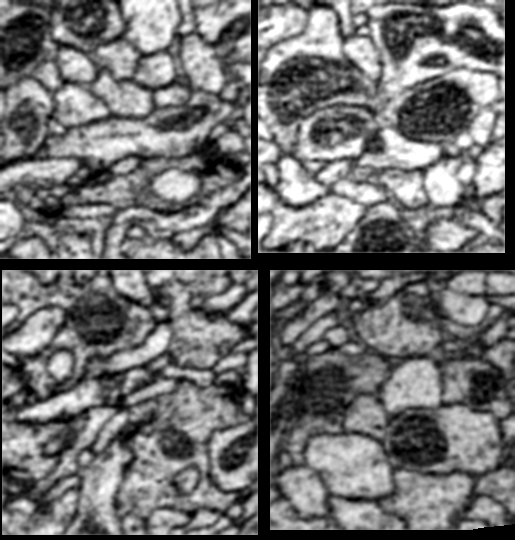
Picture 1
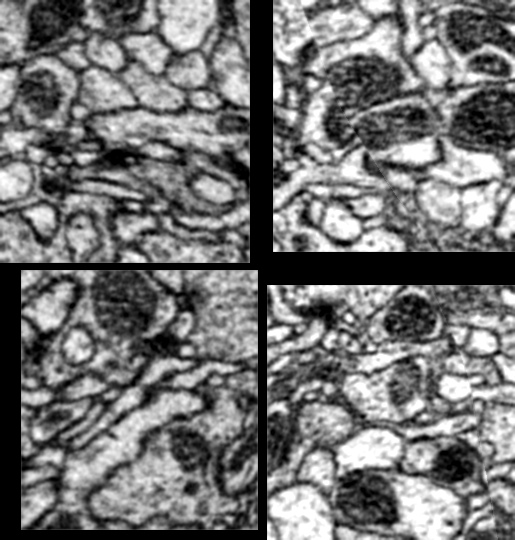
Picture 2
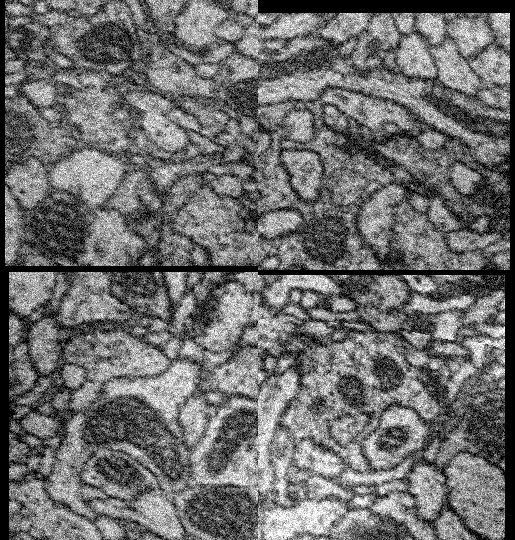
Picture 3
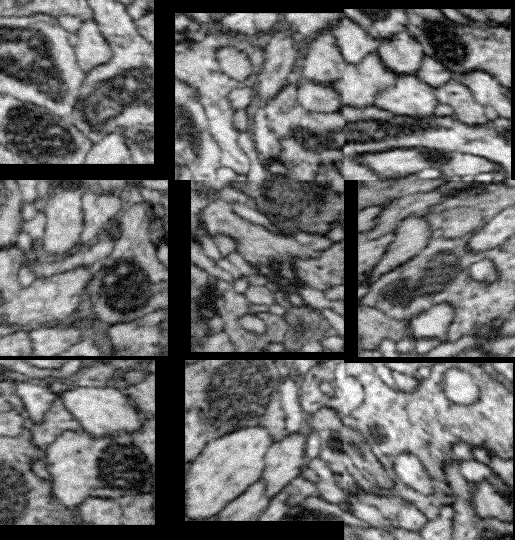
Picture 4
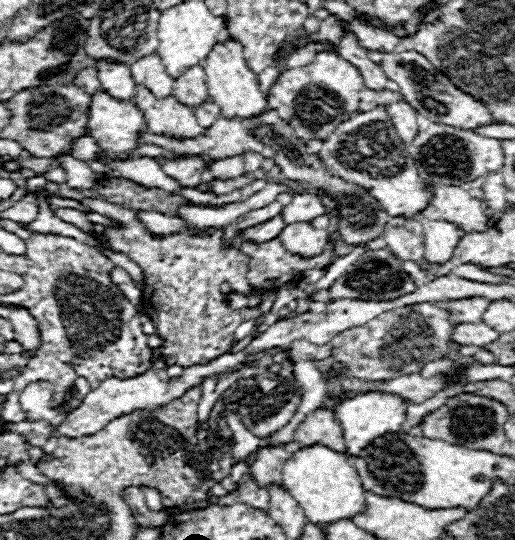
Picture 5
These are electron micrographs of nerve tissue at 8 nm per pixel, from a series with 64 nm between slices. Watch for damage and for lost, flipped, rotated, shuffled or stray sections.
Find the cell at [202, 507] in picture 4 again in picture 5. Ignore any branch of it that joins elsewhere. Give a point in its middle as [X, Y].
[325, 484]

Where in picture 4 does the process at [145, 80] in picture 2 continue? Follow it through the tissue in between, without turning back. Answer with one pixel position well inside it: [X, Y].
[355, 86]

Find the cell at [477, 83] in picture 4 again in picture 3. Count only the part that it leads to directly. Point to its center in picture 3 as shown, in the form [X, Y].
[353, 20]

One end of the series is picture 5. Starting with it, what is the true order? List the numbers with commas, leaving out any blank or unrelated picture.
5, 2, 1, 3, 4

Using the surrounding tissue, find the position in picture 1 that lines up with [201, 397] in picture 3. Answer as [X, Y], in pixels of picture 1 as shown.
[353, 22]

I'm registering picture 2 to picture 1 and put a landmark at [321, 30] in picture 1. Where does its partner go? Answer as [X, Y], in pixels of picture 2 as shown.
[386, 30]

